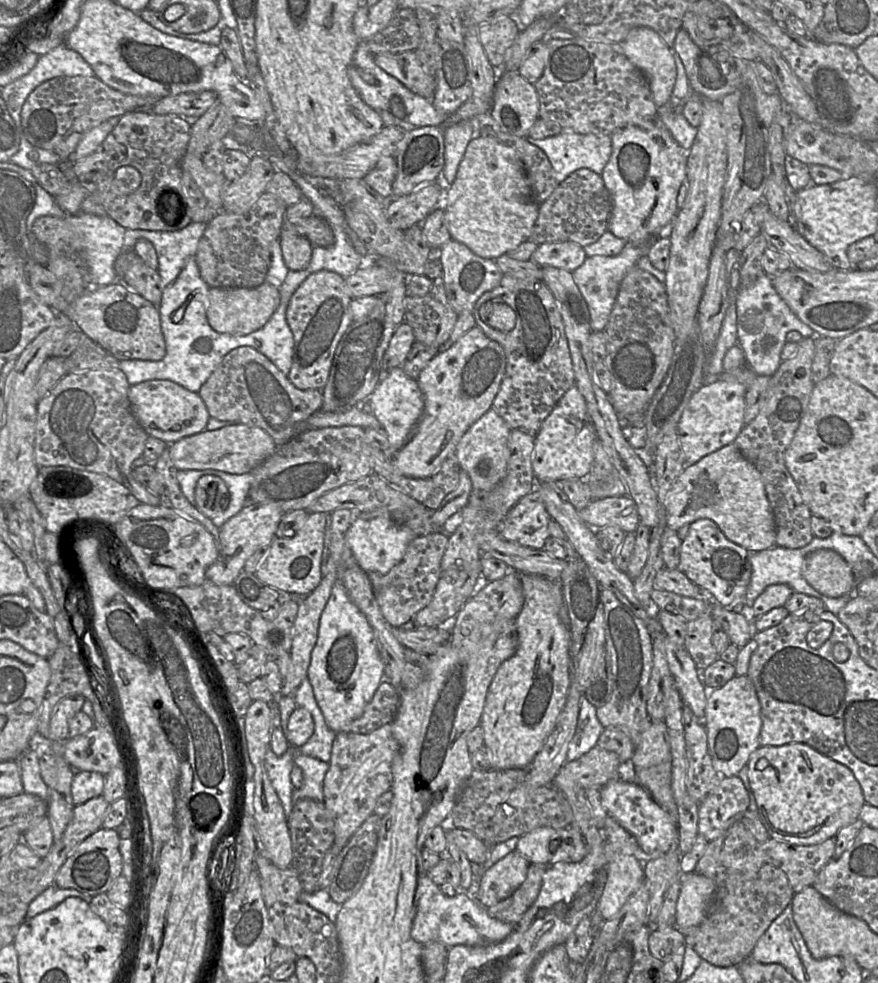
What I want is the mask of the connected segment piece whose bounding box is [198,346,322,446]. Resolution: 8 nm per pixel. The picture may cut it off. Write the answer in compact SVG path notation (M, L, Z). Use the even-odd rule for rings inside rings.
M248 346L235 348L226 354L198 394L211 418L259 427L272 437L277 446L292 439L299 432L300 425L322 405L320 390L298 389L271 360Z

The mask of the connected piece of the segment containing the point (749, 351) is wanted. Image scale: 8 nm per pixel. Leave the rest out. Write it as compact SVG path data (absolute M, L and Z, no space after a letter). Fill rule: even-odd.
M765 274L750 286L740 286L733 302L737 313L737 344L743 350L747 364L757 375L772 377L776 373L783 362L781 353L788 332L797 331L815 342L821 338L794 314L776 291L773 280Z

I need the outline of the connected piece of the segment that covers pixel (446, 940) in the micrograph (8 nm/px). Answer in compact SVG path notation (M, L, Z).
M420 874L415 894L415 916L411 928L412 938L421 945L440 942L448 948L455 945L483 946L507 938L514 926L496 919L480 906L473 896L458 892L452 897L444 895L427 874Z

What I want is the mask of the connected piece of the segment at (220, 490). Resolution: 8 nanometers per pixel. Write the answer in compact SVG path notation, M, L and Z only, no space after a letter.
M204 475L195 487L195 506L205 516L214 518L223 513L230 504L226 483L218 476Z

